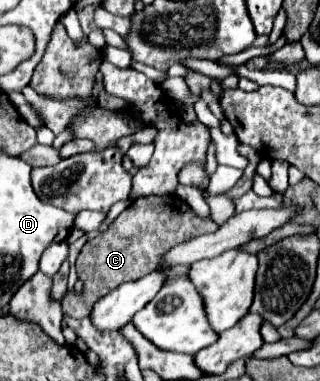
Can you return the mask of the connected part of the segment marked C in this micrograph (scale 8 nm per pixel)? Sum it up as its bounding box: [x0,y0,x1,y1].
[62,195,218,319]

